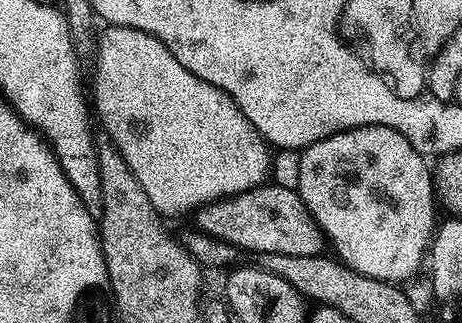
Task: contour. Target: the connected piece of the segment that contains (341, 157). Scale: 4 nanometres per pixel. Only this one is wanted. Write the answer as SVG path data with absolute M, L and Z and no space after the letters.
M357 126L305 147L300 151L300 157L297 190L305 201L305 207L319 224L326 243L330 247L333 245L332 253L342 264L363 276L394 284L405 284L420 270L422 273L439 211L435 201L435 174L430 163L429 166L425 163L428 162L426 155L391 128Z

